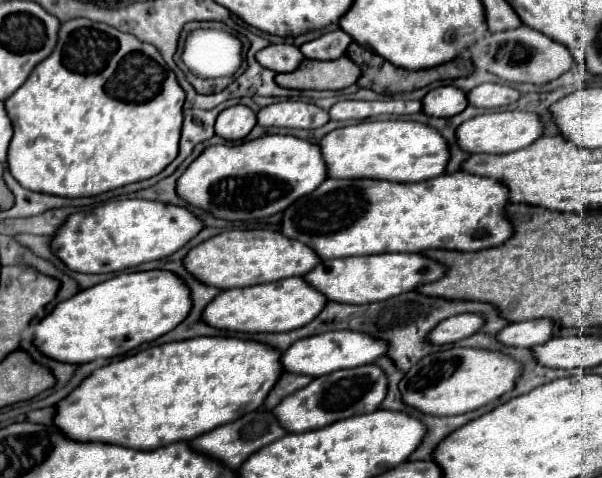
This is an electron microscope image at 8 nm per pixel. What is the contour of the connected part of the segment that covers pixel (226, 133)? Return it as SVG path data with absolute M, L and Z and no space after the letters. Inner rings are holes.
M230 106L216 120L216 134L224 140L242 140L256 126L256 114L248 106Z

